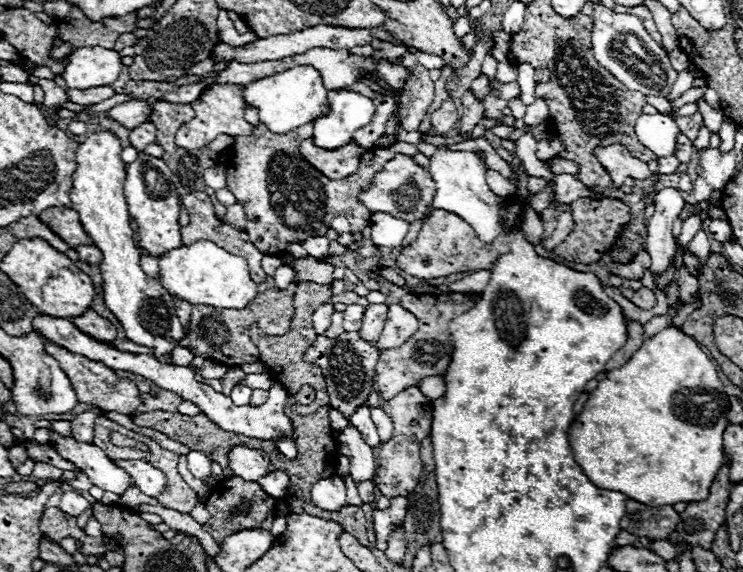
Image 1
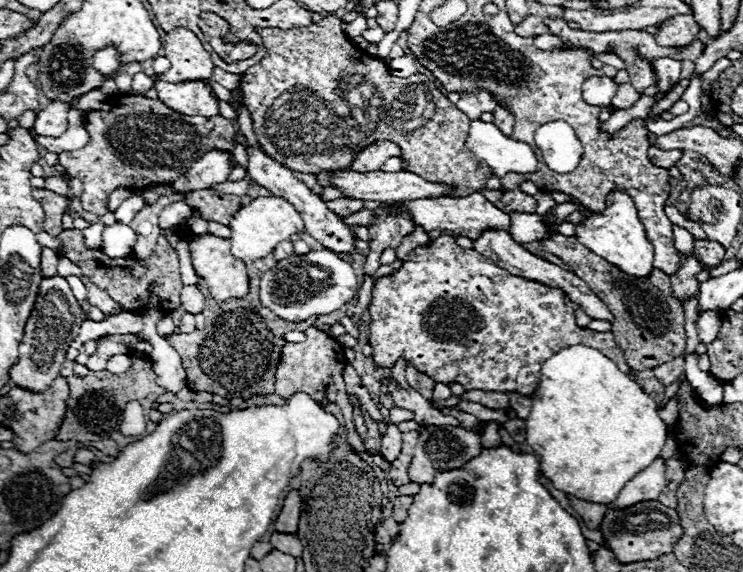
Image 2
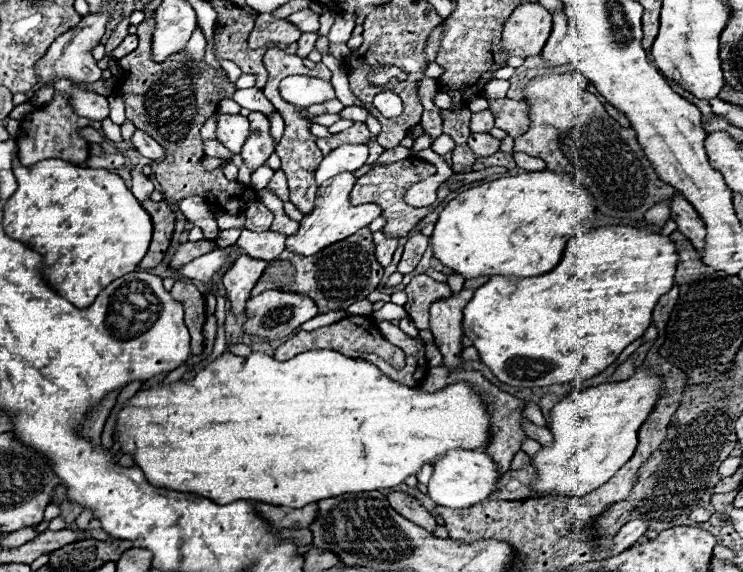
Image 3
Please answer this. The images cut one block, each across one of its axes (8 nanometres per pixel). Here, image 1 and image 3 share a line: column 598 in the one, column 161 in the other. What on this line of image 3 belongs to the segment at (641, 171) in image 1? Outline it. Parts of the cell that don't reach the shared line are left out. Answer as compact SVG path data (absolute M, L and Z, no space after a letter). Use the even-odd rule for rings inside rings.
M136 130L136 134L132 136L132 144L142 156L150 160L164 160L164 148L160 148L160 144L156 144L156 140L152 140L146 132Z

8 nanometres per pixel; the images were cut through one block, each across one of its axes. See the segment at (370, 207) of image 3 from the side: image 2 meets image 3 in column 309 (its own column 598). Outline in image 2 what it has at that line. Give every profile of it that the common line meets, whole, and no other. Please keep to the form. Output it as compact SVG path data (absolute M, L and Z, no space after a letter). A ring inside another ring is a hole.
M614 190L608 194L606 210L602 214L590 214L580 224L576 224L574 234L586 248L590 248L594 254L602 256L604 260L610 260L610 264L622 268L628 276L634 278L646 278L654 270L654 248L646 240L646 230L638 218L636 206L630 196L626 196L620 190Z

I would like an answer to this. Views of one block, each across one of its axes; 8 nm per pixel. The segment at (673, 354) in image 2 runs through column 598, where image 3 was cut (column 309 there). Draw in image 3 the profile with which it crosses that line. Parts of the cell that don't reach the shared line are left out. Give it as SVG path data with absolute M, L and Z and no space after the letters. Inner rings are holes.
M364 228L348 240L324 248L324 252L318 252L316 256L296 256L284 250L276 260L268 262L264 274L252 290L252 296L258 296L264 290L300 292L302 296L308 296L316 302L320 314L326 314L334 310L346 310L354 302L366 300L366 296L378 288L382 274L384 268L376 264L374 258L372 232Z

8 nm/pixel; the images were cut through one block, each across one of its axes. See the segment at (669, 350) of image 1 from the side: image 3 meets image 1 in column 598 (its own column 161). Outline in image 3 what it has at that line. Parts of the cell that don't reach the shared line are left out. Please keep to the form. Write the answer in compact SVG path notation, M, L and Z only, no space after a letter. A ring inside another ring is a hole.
M310 350L288 362L278 362L272 356L262 352L252 352L248 356L234 356L230 352L224 352L216 360L208 362L190 382L182 382L182 380L170 382L170 384L154 382L152 386L136 392L118 410L114 440L120 444L122 454L130 454L134 458L136 466L142 468L146 480L152 486L172 488L178 492L194 492L218 504L252 500L252 502L264 502L264 504L288 504L290 508L302 508L304 504L312 504L312 502L340 496L346 492L368 492L368 490L392 488L404 482L406 476L416 474L424 462L434 464L436 458L442 456L442 452L448 452L452 448L464 448L464 450L484 448L490 438L488 424L490 424L490 416L480 396L476 396L464 382L448 386L442 392L428 394L428 392L416 392L414 388L408 388L390 380L374 364L366 360L352 360L334 350Z

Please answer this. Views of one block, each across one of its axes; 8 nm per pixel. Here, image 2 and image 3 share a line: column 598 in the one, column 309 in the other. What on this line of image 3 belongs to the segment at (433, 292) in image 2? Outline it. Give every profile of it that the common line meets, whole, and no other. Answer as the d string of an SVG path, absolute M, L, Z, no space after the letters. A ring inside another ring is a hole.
M348 316L348 318L344 318L344 320L336 322L336 324L322 326L322 328L316 328L316 330L312 330L312 332L298 332L292 340L288 340L288 342L284 342L280 348L276 348L274 358L284 362L284 360L290 360L290 358L294 358L294 356L298 356L298 354L302 354L302 352L308 352L308 350L322 350L322 348L326 348L326 350L336 350L336 352L340 352L340 354L344 354L344 356L348 356L348 358L362 358L364 354L376 354L376 356L380 356L382 360L386 360L392 368L396 368L396 370L404 368L404 352L402 352L400 348L388 344L388 342L380 336L380 332L378 332L378 328L376 328L376 322L374 322L374 320L368 320L366 316Z

